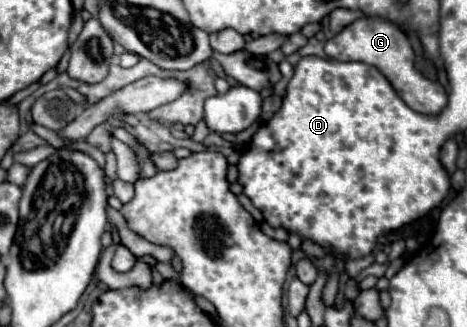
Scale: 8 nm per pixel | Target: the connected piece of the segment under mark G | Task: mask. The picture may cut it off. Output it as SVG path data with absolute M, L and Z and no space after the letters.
M358 18L350 26L346 26L340 34L330 38L324 46L324 52L332 60L340 62L364 62L374 68L378 68L386 80L392 84L392 88L398 92L398 96L416 112L420 114L438 114L446 102L448 96L440 82L432 82L424 78L416 66L414 66L414 50L406 38L404 32L400 32L392 22L382 18Z

